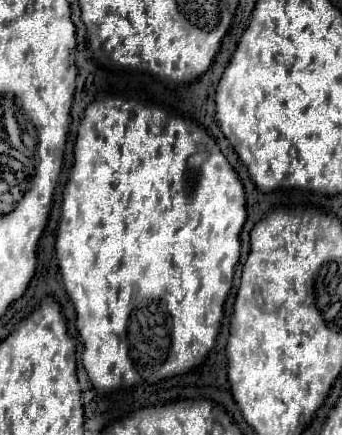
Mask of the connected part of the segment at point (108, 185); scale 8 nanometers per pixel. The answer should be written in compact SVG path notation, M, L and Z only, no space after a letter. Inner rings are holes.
M97 97L87 109L85 117L79 127L79 135L75 141L75 165L69 173L69 183L63 193L63 207L61 207L61 227L55 243L59 271L63 279L63 287L67 295L73 301L75 315L77 315L77 331L83 339L83 367L93 383L93 387L99 393L107 393L107 389L113 387L133 387L143 383L157 383L161 379L169 379L175 375L185 375L197 365L201 365L207 355L211 353L215 339L219 335L221 319L223 319L223 305L227 299L227 293L233 285L233 273L235 265L239 261L241 245L239 245L239 231L245 223L245 189L233 171L233 167L227 163L225 155L217 147L217 143L211 139L211 135L201 129L195 121L183 119L179 115L171 115L169 111L149 105L137 97ZM207 149L209 157L203 161L199 169L189 167L189 157Z

